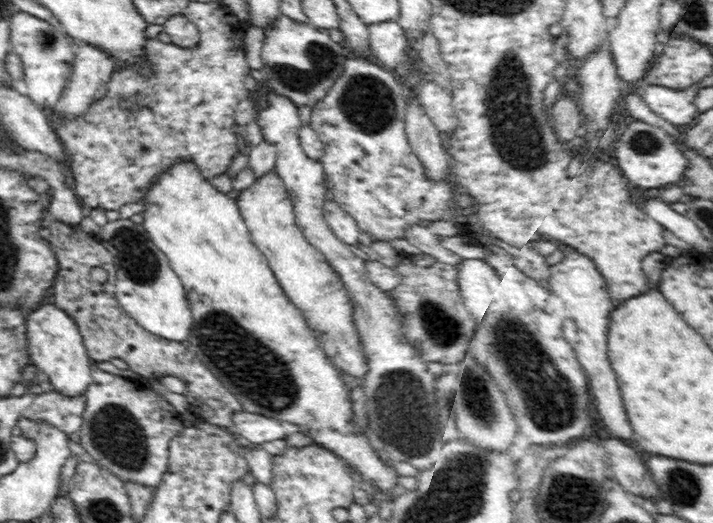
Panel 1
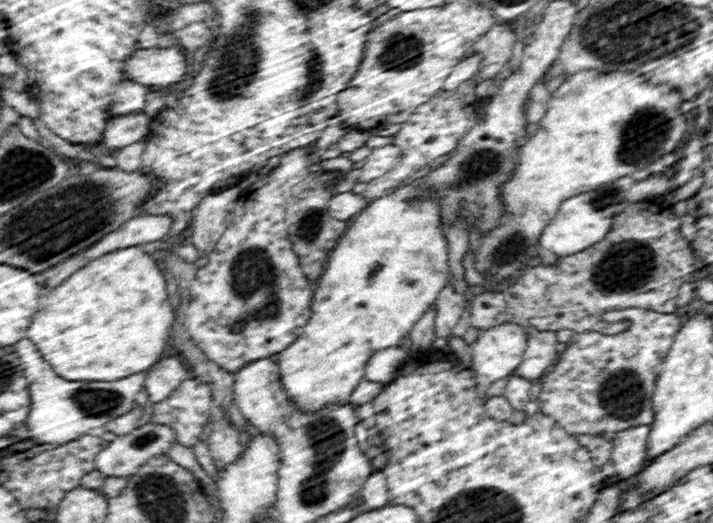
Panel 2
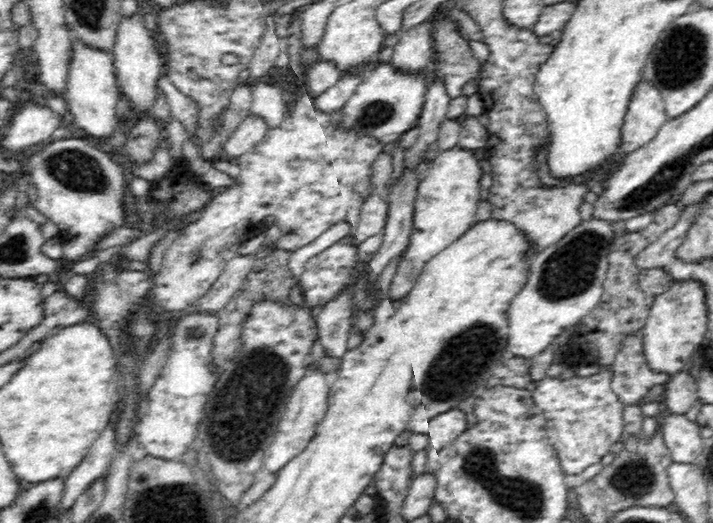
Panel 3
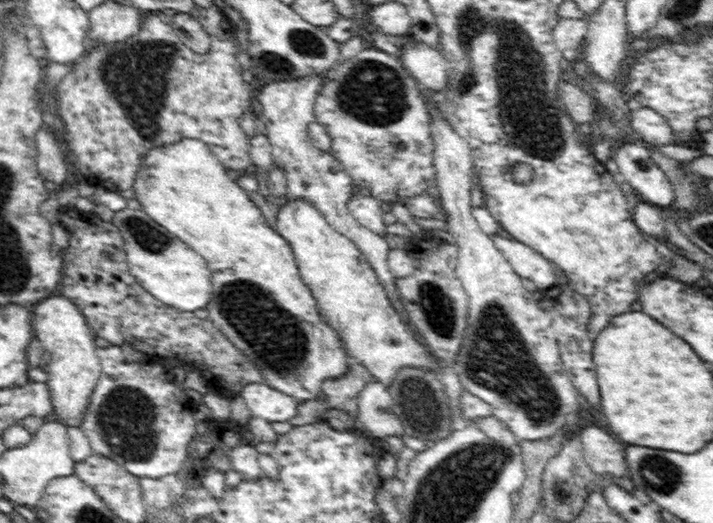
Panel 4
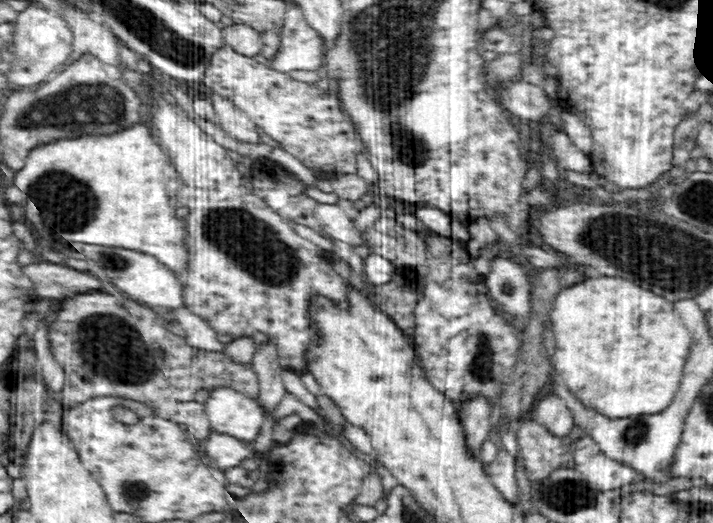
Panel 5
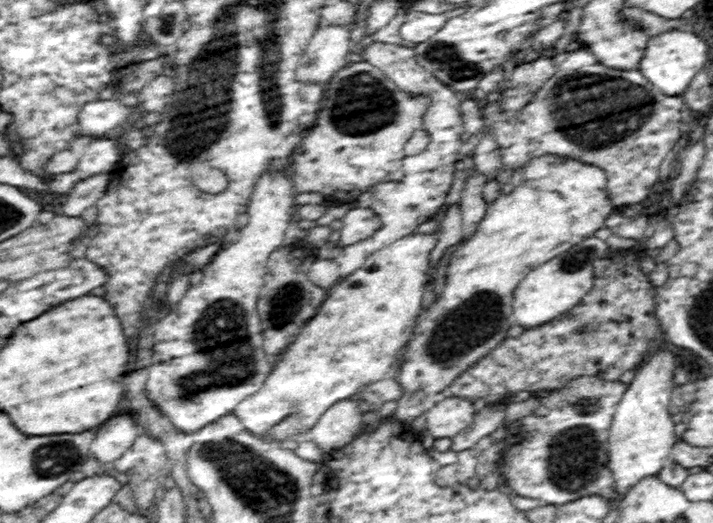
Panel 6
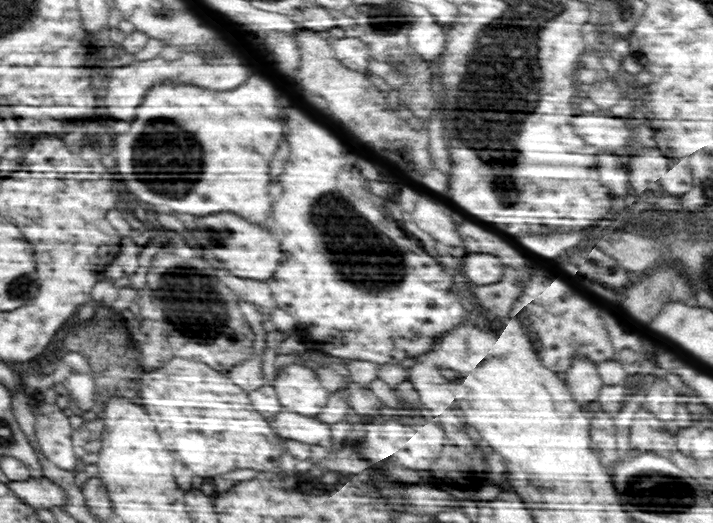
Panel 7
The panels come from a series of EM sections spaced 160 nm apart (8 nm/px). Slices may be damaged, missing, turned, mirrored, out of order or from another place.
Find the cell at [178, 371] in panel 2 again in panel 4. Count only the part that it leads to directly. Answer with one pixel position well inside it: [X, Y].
[605, 455]

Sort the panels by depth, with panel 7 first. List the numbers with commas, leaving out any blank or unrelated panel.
7, 5, 2, 6, 4, 1, 3

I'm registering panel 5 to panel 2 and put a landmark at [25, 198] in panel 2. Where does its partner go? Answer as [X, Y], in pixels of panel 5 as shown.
[693, 232]

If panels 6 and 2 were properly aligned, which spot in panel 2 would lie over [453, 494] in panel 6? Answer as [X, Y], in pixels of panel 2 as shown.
[509, 437]

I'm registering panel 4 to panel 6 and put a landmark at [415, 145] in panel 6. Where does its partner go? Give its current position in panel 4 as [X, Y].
[316, 129]

